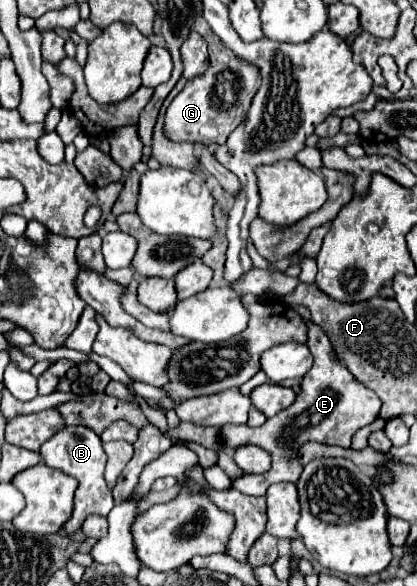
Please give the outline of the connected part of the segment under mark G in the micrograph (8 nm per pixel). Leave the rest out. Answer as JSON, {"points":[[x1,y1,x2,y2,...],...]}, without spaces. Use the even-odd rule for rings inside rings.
{"points":[[197,16,193,30,197,30,209,44,209,68,205,74,195,76,193,80,189,80,185,84,185,88,177,94,177,98,171,102,171,106,167,108,165,114,165,134,171,140,177,142,201,142,201,144,223,144,227,140,227,136,243,122,251,98,255,96,261,78,259,78,259,70,253,64,241,62,241,60,229,60,223,64,219,64,217,56,233,56,217,36,213,36,209,24,205,22,203,16],[213,76,215,76,215,84,213,84],[215,92,215,96,213,96]]}

